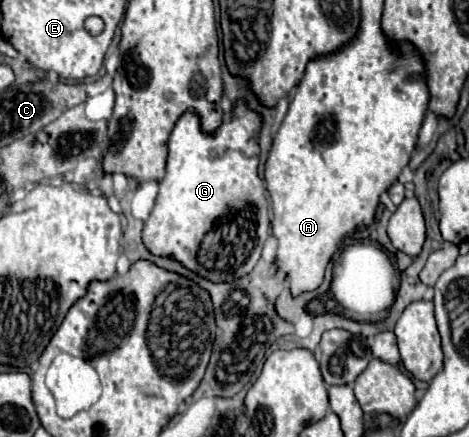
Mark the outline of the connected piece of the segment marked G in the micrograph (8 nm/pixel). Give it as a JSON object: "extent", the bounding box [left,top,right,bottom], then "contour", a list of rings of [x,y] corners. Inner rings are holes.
{"extent":[143,104,269,282],"contour":[[[243,104],[233,110],[233,120],[229,124],[221,124],[213,136],[201,132],[199,118],[193,112],[185,112],[179,118],[167,144],[169,158],[165,178],[159,184],[155,208],[143,226],[143,244],[153,256],[173,258],[187,270],[201,278],[209,278],[211,282],[239,280],[255,268],[269,236],[269,206],[263,180],[257,174],[259,144],[255,142],[255,134],[259,128],[261,116],[249,112]]]}

